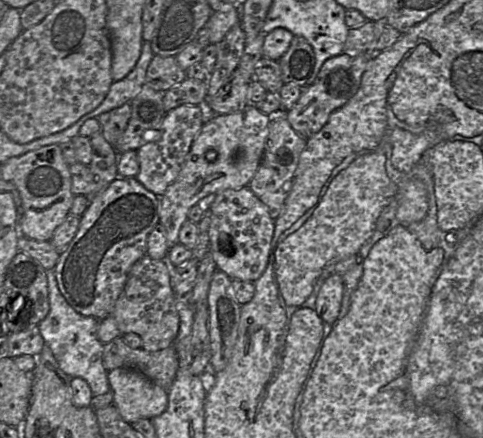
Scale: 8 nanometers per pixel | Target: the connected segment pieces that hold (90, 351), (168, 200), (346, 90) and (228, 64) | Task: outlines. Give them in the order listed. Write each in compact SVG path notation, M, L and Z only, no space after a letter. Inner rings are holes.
M54 269L46 271L48 279L49 313L38 328L45 344L51 349L61 370L70 377L83 378L91 388L93 396L109 391L107 370L103 365L104 344L97 337L99 320L79 314L62 295Z
M249 105L230 114L207 117L192 143L180 173L159 199L159 223L166 230L169 248L179 243L179 232L187 221L188 212L201 199L227 189L238 190L249 185L264 153L270 120L271 116ZM209 150L217 152L214 162L209 162L205 158ZM236 152L241 154L241 159L237 161Z
M345 50L337 56L327 59L316 79L302 88L302 94L295 106L285 114L293 130L304 139L319 132L335 110L345 105L359 89L362 75L366 71L373 53L349 53Z
M235 24L217 45L217 60L207 80L207 96L211 97L227 83L238 68L245 47L245 32L241 24Z

